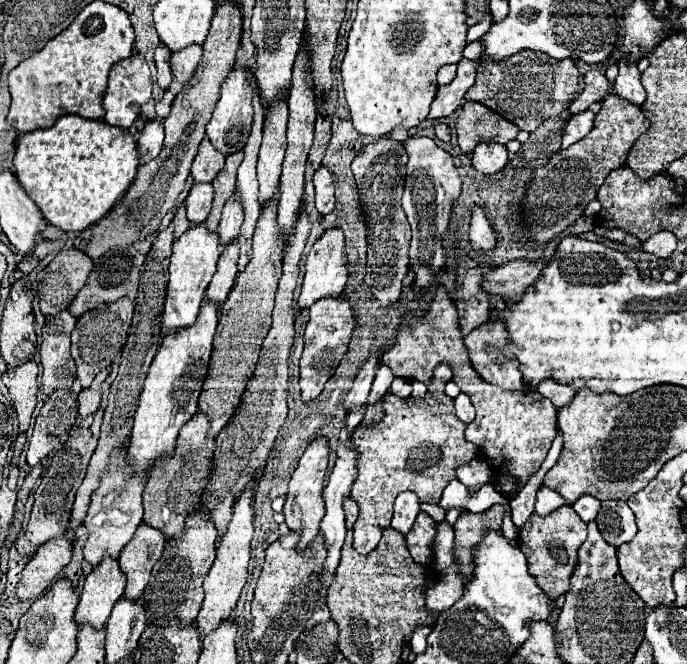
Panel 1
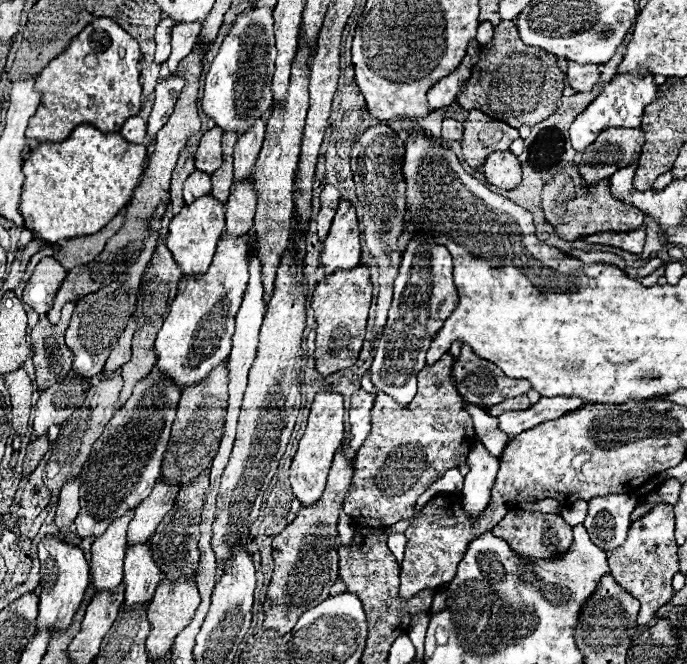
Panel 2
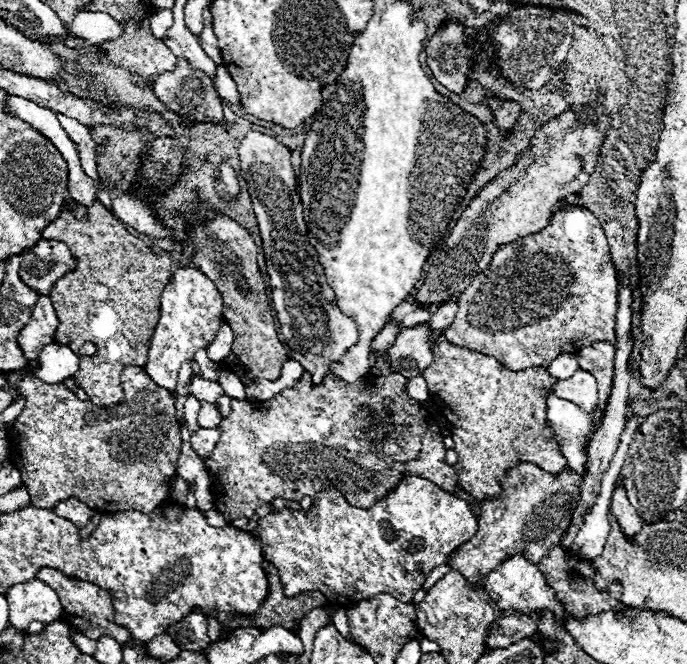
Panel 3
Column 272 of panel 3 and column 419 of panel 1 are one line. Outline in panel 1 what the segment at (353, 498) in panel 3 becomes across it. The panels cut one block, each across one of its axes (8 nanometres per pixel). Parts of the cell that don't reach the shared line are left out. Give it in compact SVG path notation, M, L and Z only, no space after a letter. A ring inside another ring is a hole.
M446 362L438 364L428 384L424 398L384 396L384 418L374 426L358 426L352 442L360 452L358 480L352 486L350 498L360 506L360 518L354 524L354 548L360 554L372 552L382 530L390 526L392 506L400 492L416 492L420 502L438 504L442 490L454 480L458 466L468 464L478 456L478 448L464 438L466 424L454 412L454 400L444 394L444 386L452 380L452 370Z

